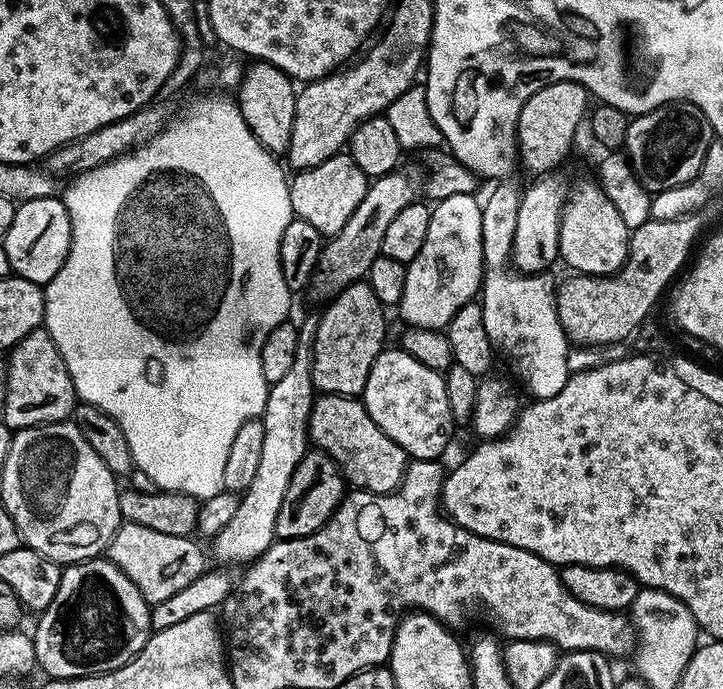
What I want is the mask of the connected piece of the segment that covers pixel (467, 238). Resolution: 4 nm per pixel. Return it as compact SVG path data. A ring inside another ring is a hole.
M453 194L451 198L435 201L430 218L430 230L426 230L426 242L418 250L418 258L406 265L406 290L398 305L405 325L413 328L447 329L448 324L462 310L462 306L473 303L479 297L480 285L484 282L482 262L482 204L473 194Z

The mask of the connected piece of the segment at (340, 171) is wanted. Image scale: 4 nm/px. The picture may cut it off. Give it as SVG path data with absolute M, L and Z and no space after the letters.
M347 154L326 158L326 162L297 171L295 175L288 185L293 217L310 222L310 226L314 226L314 230L318 230L325 238L336 236L338 230L350 222L350 214L354 214L354 210L358 210L358 202L366 198L370 183L368 175L358 170L358 162L354 162L354 158Z

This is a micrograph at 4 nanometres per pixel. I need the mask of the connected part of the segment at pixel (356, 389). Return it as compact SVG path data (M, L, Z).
M357 282L333 296L325 308L328 309L316 323L316 337L312 343L312 381L317 393L359 397L366 386L370 366L374 366L374 358L386 347L385 305L378 302L368 283Z

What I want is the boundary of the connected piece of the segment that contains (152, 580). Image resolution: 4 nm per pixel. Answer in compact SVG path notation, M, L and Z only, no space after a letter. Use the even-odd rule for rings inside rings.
M124 522L107 546L106 559L122 570L122 574L126 574L134 586L138 586L142 598L146 598L151 606L166 602L166 598L193 584L206 571L204 552L194 541L192 536L162 534L159 530Z

